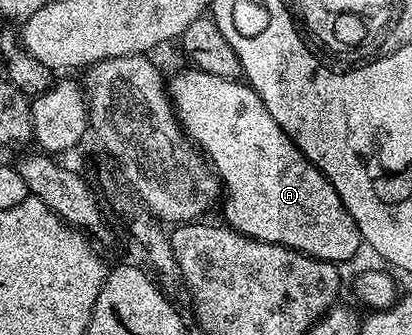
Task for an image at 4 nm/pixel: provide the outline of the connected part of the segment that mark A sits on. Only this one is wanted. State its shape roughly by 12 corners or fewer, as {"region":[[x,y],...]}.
{"region":[[169,79],[245,237],[343,265],[337,189],[250,85]]}

